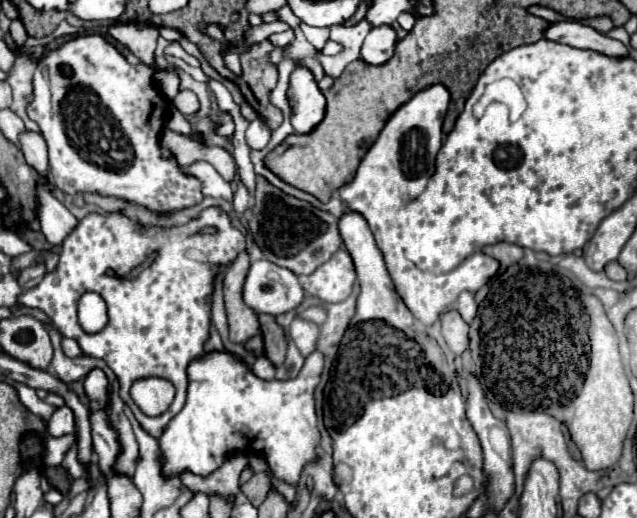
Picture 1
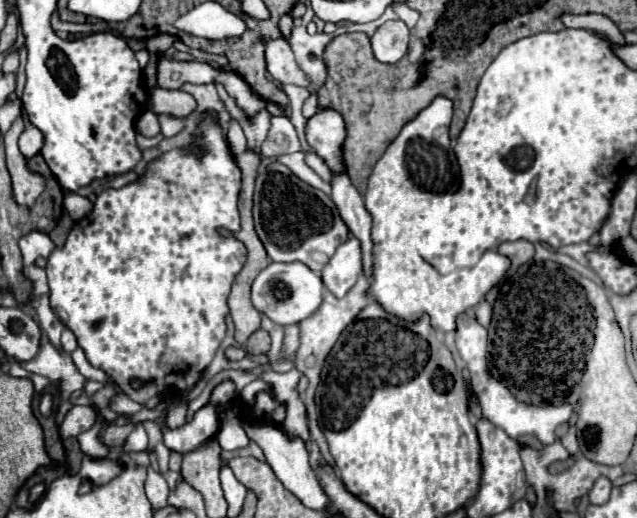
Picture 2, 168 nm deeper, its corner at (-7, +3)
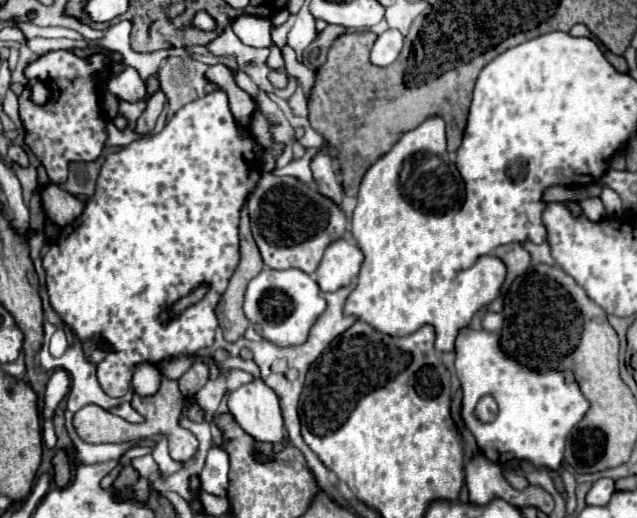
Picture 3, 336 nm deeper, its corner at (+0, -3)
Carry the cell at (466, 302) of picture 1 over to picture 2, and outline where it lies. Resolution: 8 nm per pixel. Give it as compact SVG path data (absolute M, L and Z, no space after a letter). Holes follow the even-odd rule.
M481 300L477 306L475 306L475 318L477 322L481 322L481 326L489 326L489 318L491 318L491 304L487 304L485 300Z

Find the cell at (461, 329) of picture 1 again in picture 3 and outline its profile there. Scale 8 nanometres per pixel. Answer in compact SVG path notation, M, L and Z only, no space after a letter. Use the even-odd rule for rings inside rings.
M462 328L462 332L456 338L456 374L462 384L462 394L464 394L462 420L466 428L474 434L478 448L488 460L498 462L498 464L506 464L510 460L528 460L536 468L550 468L550 470L558 470L562 466L566 438L590 408L590 402L584 398L576 382L568 382L564 372L560 370L538 372L534 368L518 364L516 360L504 354L498 332L486 332L486 330L478 332L472 328ZM486 394L494 396L500 408L496 420L490 424L482 424L480 420L474 418L474 406Z

